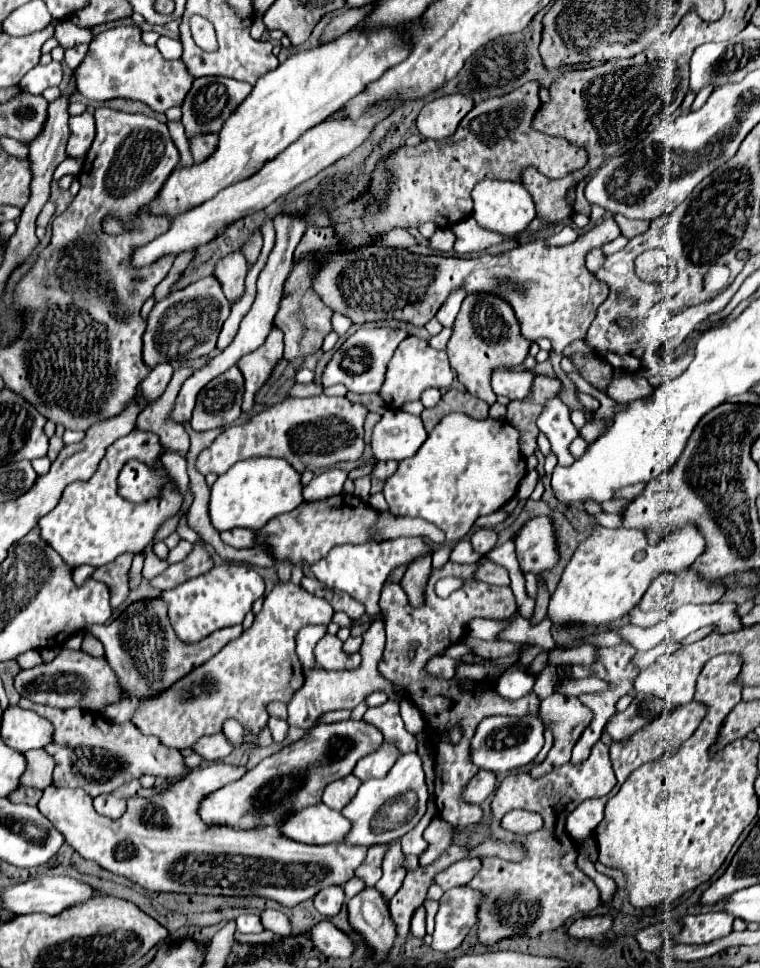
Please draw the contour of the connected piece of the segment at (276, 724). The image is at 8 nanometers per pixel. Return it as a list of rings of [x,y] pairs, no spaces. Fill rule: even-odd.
[[[274,716],[268,720],[268,728],[272,732],[272,740],[274,742],[282,742],[286,738],[286,734],[288,734],[288,724],[284,720],[274,718]]]

